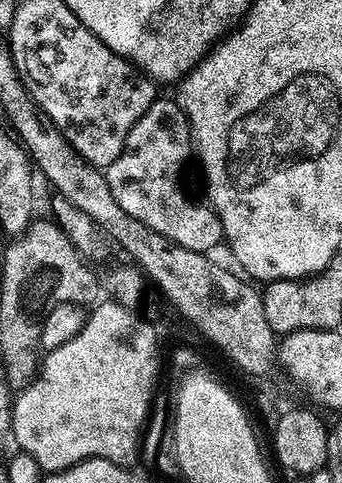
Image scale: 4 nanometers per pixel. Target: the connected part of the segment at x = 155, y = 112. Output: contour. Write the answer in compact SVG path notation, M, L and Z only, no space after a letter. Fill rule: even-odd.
M158 98L131 128L124 150L104 173L115 202L131 218L139 218L143 226L151 226L151 230L187 250L209 254L217 243L222 243L221 223L208 203L196 204L181 185L189 156L191 160L191 133L185 111L176 99Z

